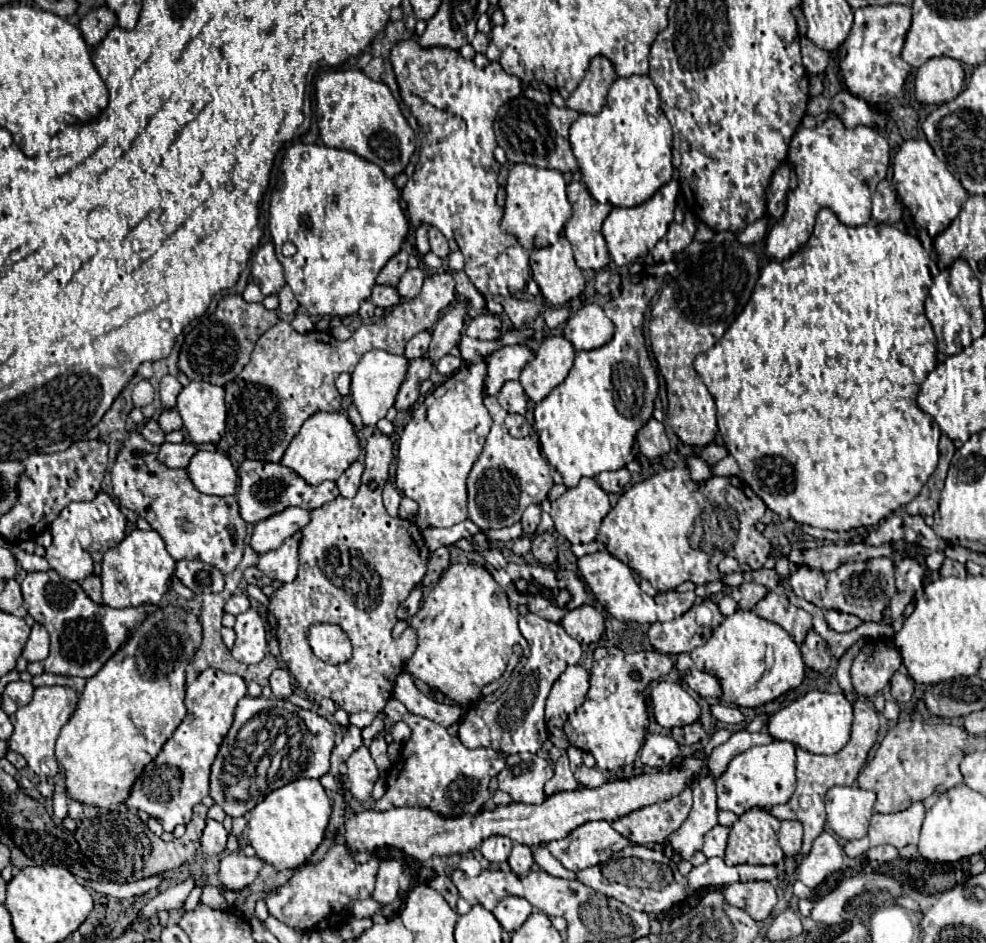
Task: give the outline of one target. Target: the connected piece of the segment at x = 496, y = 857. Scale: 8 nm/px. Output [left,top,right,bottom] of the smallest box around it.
[481,837,513,863]

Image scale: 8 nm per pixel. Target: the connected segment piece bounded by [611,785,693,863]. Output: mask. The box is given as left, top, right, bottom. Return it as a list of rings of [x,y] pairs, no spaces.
[[[687,785],[679,795],[669,797],[669,799],[665,799],[665,801],[661,801],[661,803],[653,803],[653,805],[641,807],[641,809],[637,809],[637,811],[633,811],[633,813],[617,819],[617,821],[613,821],[611,827],[613,827],[617,833],[621,833],[625,839],[629,839],[631,843],[635,843],[635,845],[649,845],[649,843],[659,843],[659,845],[663,845],[665,855],[671,857],[675,863],[681,863],[683,859],[681,859],[681,855],[669,845],[669,837],[685,823],[685,819],[689,817],[691,805],[693,805],[693,791],[691,791],[691,787]]]

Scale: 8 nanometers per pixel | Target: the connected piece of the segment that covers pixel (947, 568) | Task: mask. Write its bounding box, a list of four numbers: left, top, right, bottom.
[939,559,965,577]

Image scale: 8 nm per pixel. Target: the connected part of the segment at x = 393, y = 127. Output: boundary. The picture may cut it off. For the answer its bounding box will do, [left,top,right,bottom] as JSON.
[314,69,415,179]

